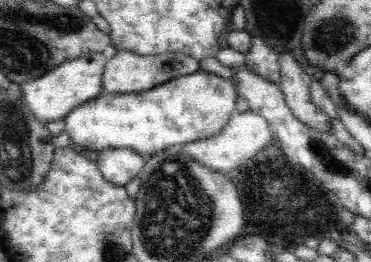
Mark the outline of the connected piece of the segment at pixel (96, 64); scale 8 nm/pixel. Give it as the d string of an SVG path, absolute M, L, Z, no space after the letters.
M87 52L76 59L62 63L40 79L28 80L21 85L24 103L40 123L47 126L56 119L63 119L73 107L94 99L103 91L103 73L110 58L109 53Z

